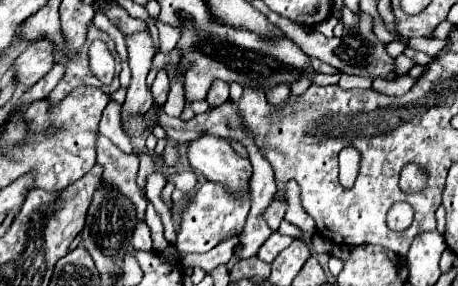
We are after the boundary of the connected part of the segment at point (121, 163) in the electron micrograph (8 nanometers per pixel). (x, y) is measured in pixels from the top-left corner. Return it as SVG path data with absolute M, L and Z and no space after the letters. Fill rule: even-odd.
M98 135L98 163L104 169L104 181L112 187L116 187L122 195L126 195L138 211L138 219L144 221L148 199L142 195L138 183L136 183L136 171L138 171L138 159L136 155L124 155L110 139Z

